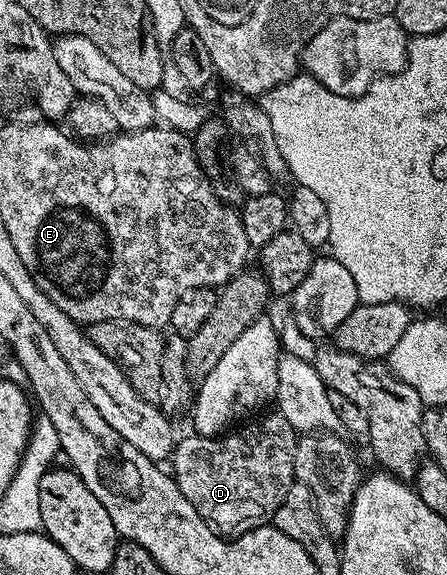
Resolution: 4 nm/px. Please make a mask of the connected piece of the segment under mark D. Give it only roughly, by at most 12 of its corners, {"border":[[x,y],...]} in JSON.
{"border":[[281,414],[174,445],[172,475],[223,538],[271,523],[294,485]]}

